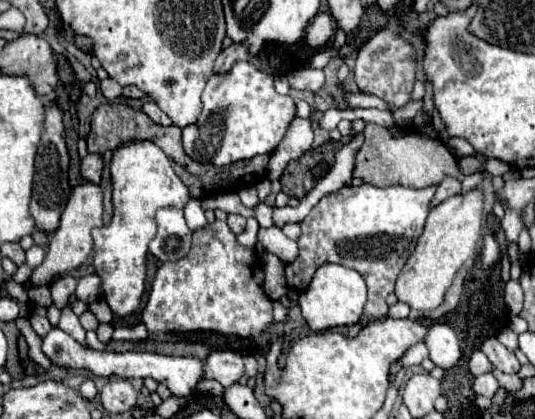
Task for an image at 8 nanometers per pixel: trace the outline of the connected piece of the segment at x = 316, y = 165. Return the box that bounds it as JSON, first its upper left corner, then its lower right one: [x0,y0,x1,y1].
[281,142,341,200]

